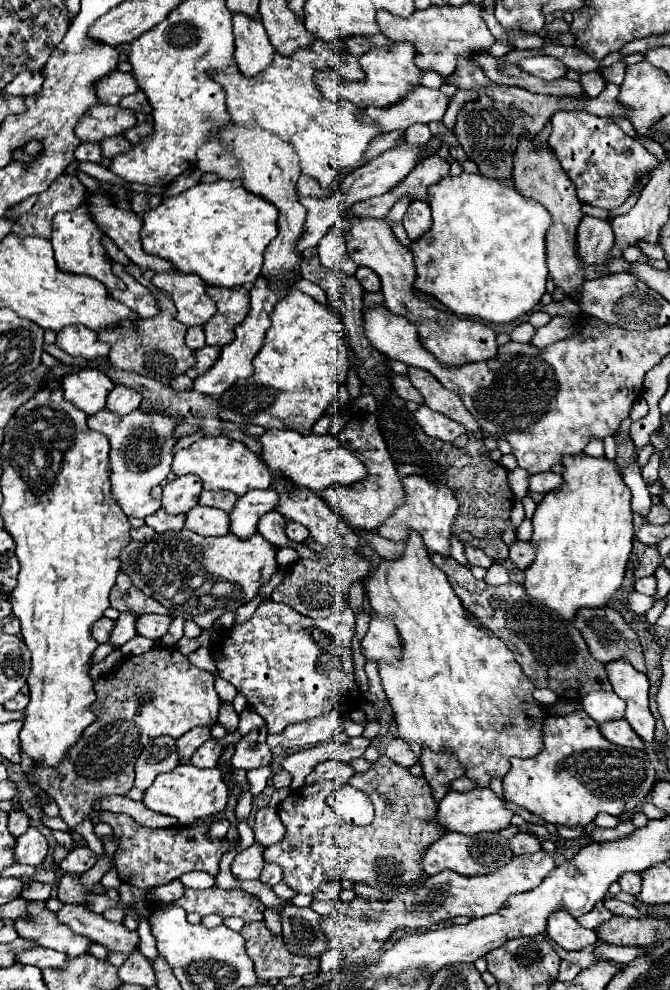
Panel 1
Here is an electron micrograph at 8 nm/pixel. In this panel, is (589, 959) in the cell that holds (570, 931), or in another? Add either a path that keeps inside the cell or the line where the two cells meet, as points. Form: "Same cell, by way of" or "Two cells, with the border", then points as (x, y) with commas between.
Two cells, with the border (553, 942), (556, 942), (556, 944), (564, 948), (564, 950), (569, 951), (578, 951), (583, 950), (584, 948), (595, 946)

